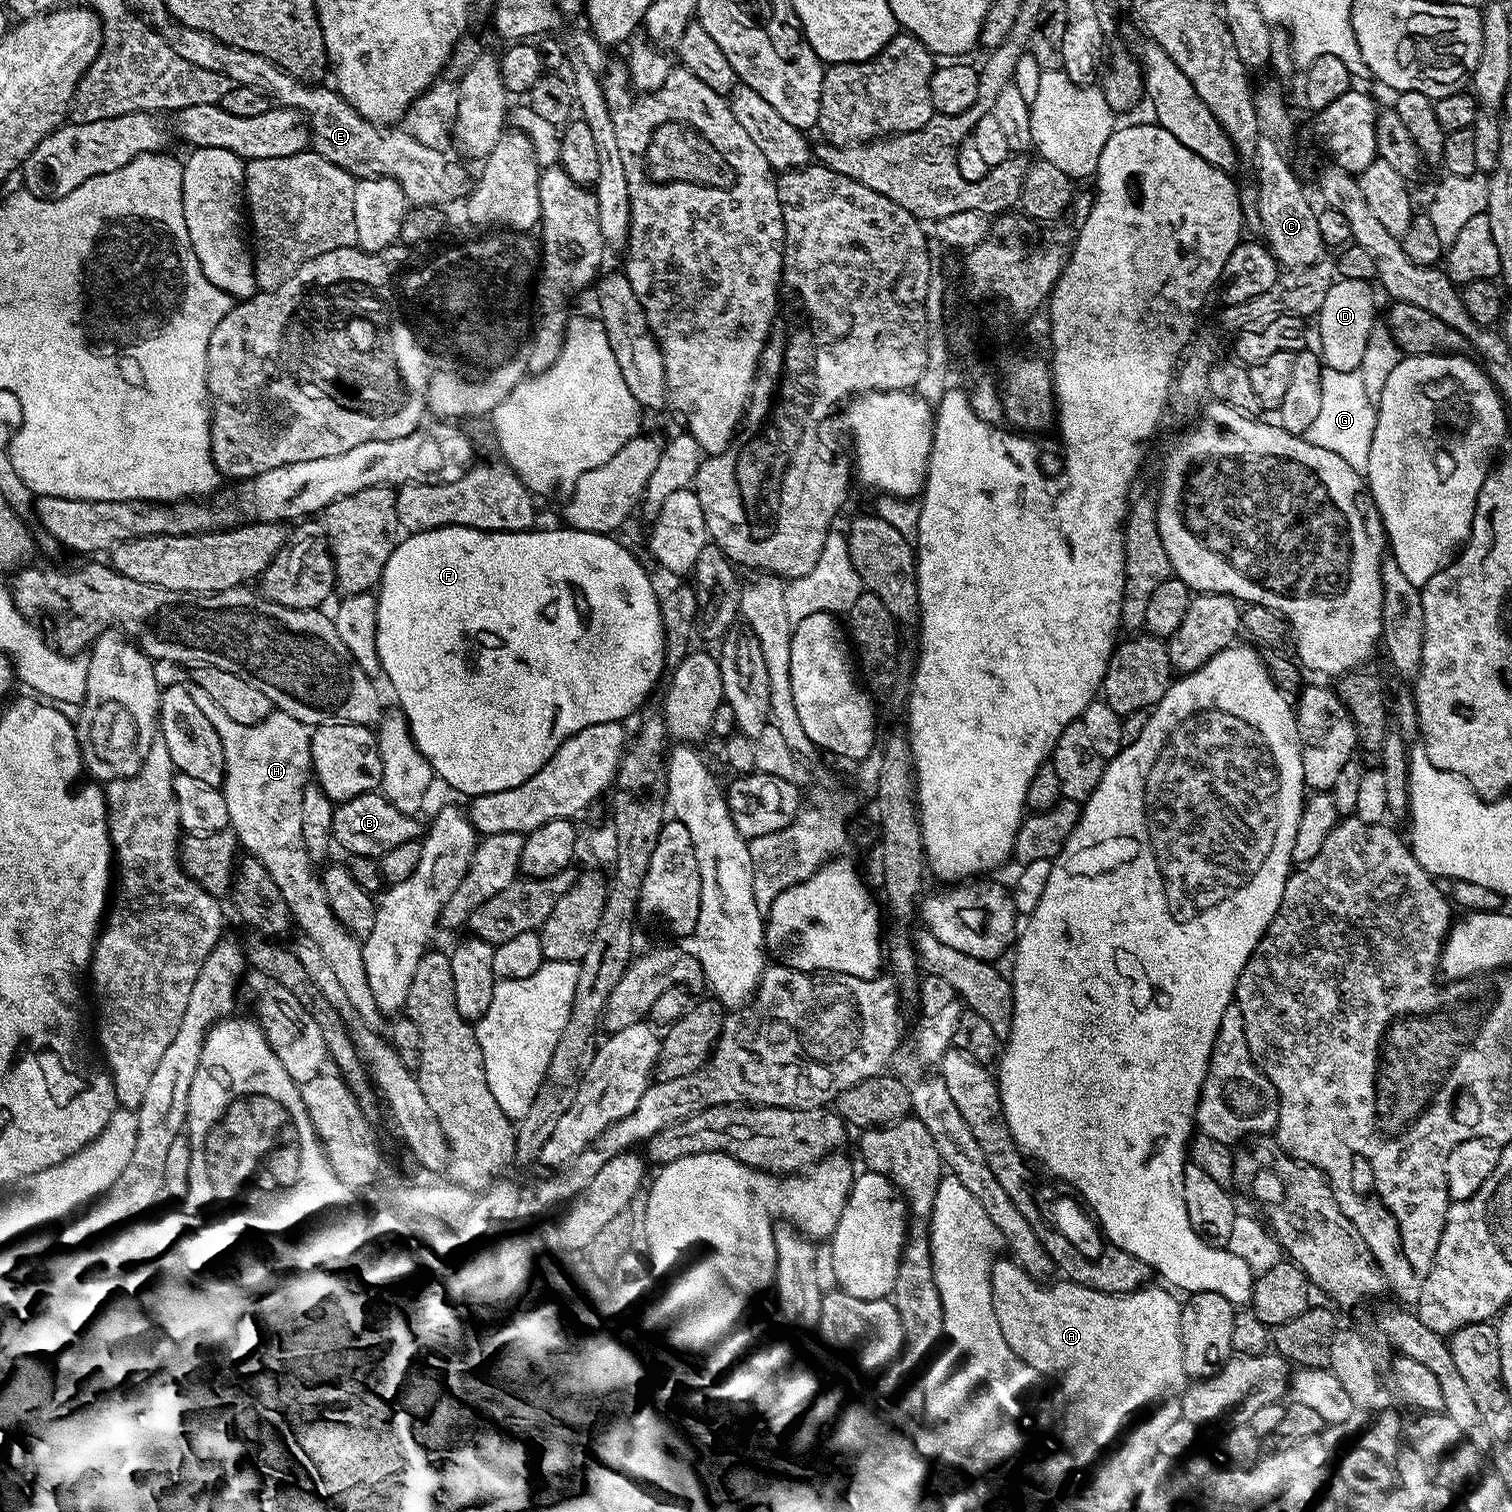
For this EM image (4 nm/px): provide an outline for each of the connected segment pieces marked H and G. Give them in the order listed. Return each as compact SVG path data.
M189 683L188 689L198 710L210 718L214 730L218 730L218 738L222 738L222 791L226 798L228 822L236 834L239 847L266 866L270 878L274 878L274 886L278 886L278 890L282 890L282 898L286 898L286 906L295 927L300 928L303 935L314 938L314 943L321 948L346 998L350 998L350 1006L354 1006L356 1016L372 1029L383 1029L386 1016L381 1012L378 1002L374 1002L374 994L370 994L366 966L362 962L361 941L336 921L336 915L328 905L321 877L303 845L302 792L310 782L312 770L309 725L279 710L273 710L260 724L239 724L234 722L234 718L226 718L226 714L222 714L222 710L218 710L218 706L214 706L210 697L198 690L196 684Z
M1326 366L1322 374L1322 409L1318 410L1317 421L1304 432L1303 437L1311 445L1338 454L1355 472L1365 473L1377 425L1376 409L1366 395L1358 370L1346 372Z

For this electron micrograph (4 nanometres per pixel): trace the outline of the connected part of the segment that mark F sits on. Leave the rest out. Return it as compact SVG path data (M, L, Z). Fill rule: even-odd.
M450 526L449 528L431 528L425 532L414 532L405 535L396 545L396 549L390 554L386 562L386 570L382 574L378 585L377 602L377 646L378 658L380 659L380 672L382 676L392 683L392 688L396 691L395 703L404 712L408 720L409 729L412 731L413 742L416 744L425 761L432 767L433 773L445 779L461 797L471 798L482 794L494 794L498 790L510 790L510 786L522 786L526 778L538 774L542 766L562 746L566 738L578 734L578 730L586 730L586 726L594 726L598 722L624 722L631 712L639 713L645 707L644 699L652 692L652 687L660 680L660 675L666 672L664 666L664 636L663 624L660 617L660 599L656 594L656 588L652 585L652 580L648 577L648 572L636 561L636 556L628 548L623 548L616 541L617 537L612 534L602 532L579 532L567 526L552 528L549 532L536 532L529 530L526 532L483 532L477 528L463 528L462 526Z

